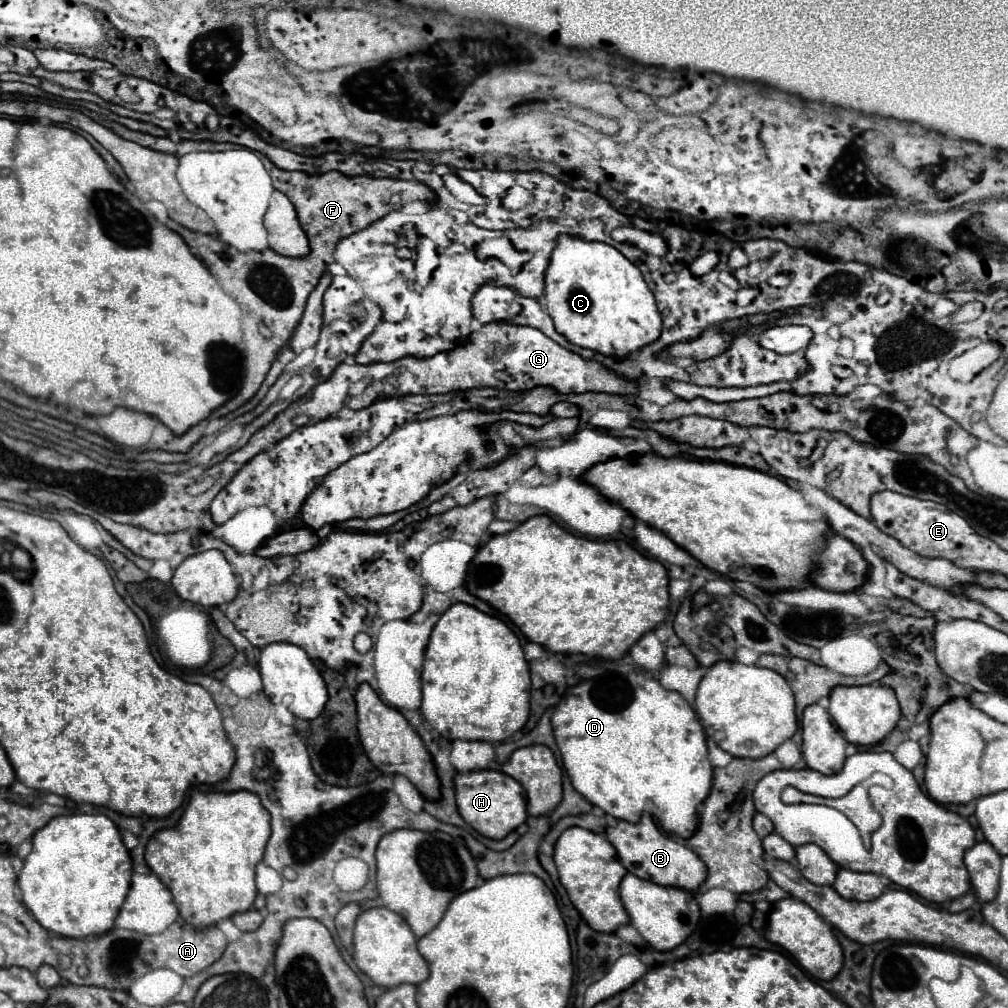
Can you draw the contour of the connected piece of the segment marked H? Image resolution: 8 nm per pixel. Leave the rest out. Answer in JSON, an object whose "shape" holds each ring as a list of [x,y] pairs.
{"shape":[[[479,770],[455,776],[455,796],[461,818],[475,828],[481,836],[491,840],[503,840],[509,832],[527,820],[525,790],[517,780],[499,770]]]}

